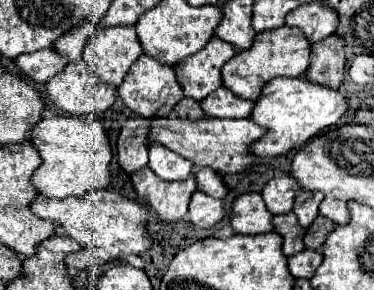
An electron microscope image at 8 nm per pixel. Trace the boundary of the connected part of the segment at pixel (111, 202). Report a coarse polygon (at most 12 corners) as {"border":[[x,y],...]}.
{"border":[[113,191],[37,197],[33,215],[81,243],[67,267],[97,269],[151,247],[147,209]]}

